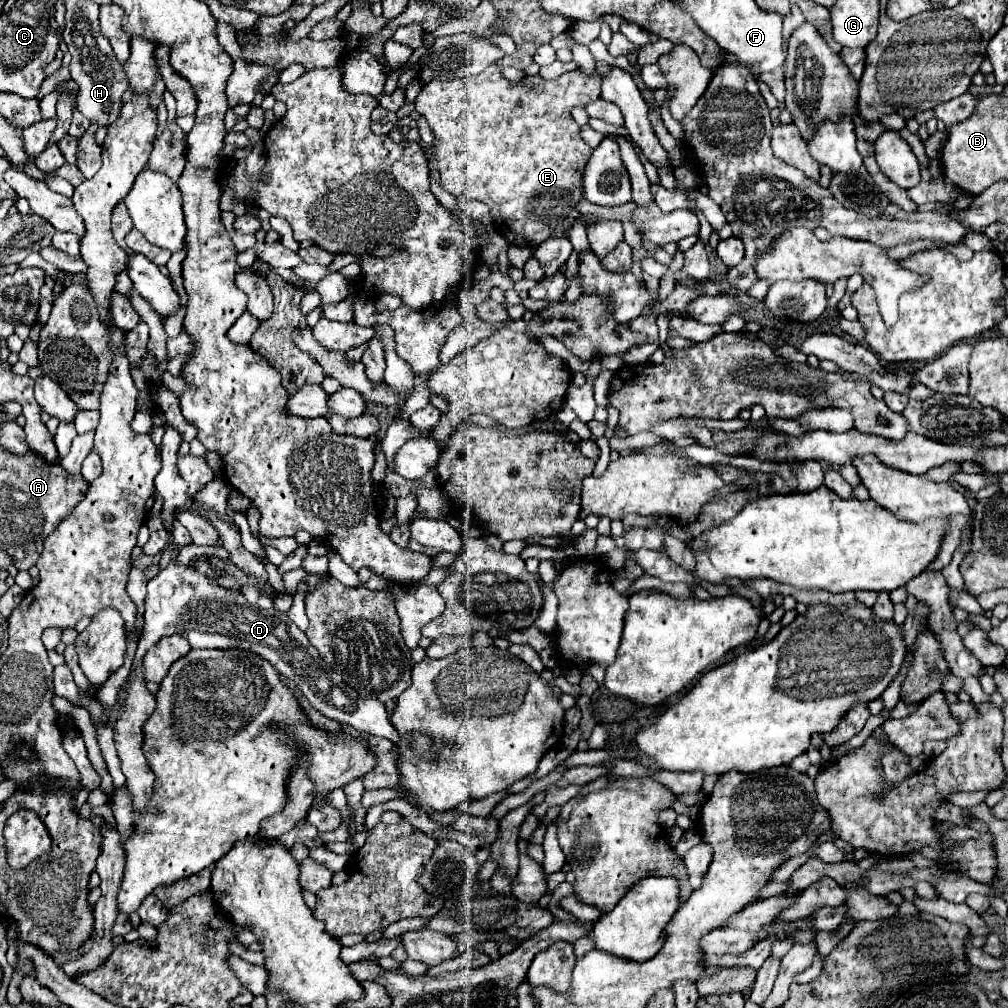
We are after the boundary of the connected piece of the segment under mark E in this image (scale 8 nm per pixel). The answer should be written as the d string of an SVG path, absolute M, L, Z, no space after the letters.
M491 64L489 68L485 68L485 72L477 74L477 76L469 76L469 78L457 78L457 80L447 80L447 82L439 82L439 80L433 80L429 84L423 86L421 94L417 96L417 108L419 112L425 116L427 124L431 126L433 134L435 134L435 140L433 140L433 154L429 158L431 166L439 172L439 184L443 190L447 190L449 194L455 194L455 196L467 196L467 200L471 203L472 200L480 201L487 204L491 208L491 216L493 216L493 222L495 222L495 228L499 230L499 234L509 242L513 244L513 238L517 238L517 242L521 240L523 244L527 242L529 246L537 246L541 244L543 240L549 238L549 232L553 230L561 230L561 232L567 232L567 228L571 226L571 222L575 218L581 218L581 214L575 210L577 208L577 202L581 200L581 166L587 164L587 158L591 156L591 148L581 140L579 136L579 126L575 124L575 120L571 118L571 108L573 106L579 106L579 108L585 108L587 102L593 100L593 96L601 94L601 78L599 76L587 76L587 74L581 74L581 72L565 72L561 74L559 78L555 80L543 80L539 74L537 76L525 76L521 82L509 82L507 78L501 76L499 72L499 66L497 64Z

